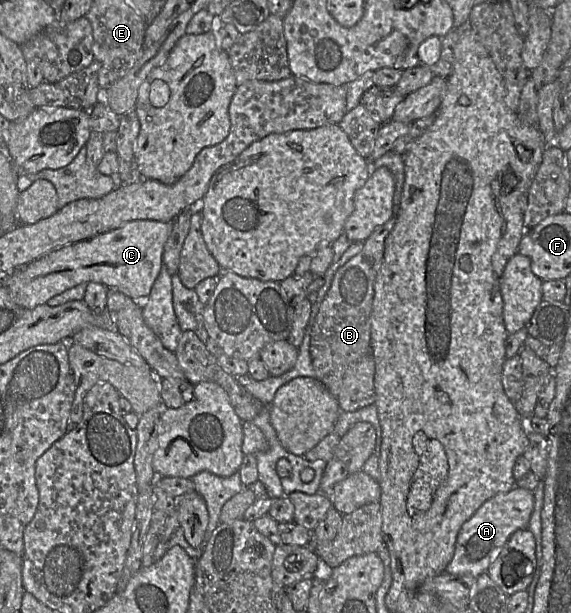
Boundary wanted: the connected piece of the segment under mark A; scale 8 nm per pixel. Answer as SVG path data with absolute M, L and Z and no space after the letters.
M517 486L509 492L498 493L485 501L460 528L454 556L447 565L445 572L454 575L471 574L476 578L487 572L496 552L507 542L510 536L519 529L529 527L533 509L533 491Z

